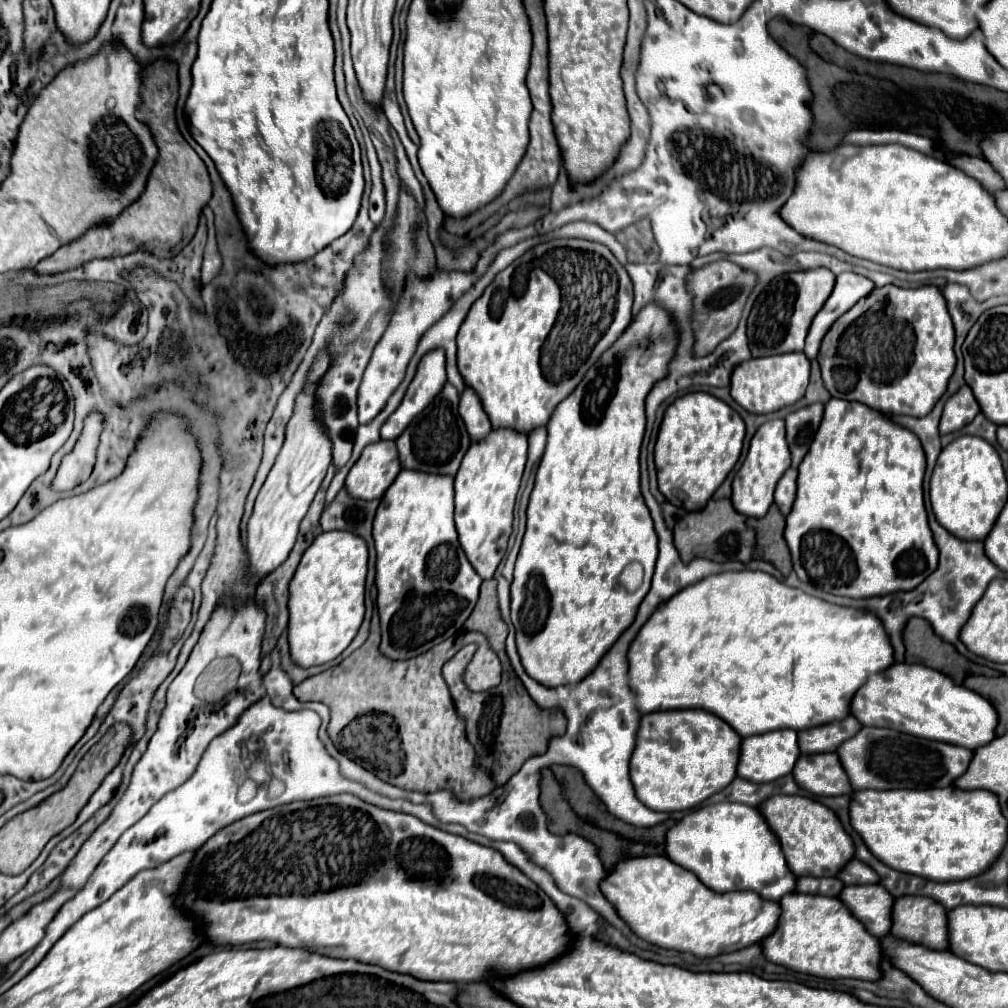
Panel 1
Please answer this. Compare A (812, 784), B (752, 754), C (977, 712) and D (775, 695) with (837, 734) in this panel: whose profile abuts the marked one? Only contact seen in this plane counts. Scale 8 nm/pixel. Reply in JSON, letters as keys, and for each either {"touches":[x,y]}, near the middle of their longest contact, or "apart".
{"A":{"touches":[819,753]},"B":{"touches":[798,743]},"C":{"touches":[856,718]},"D":{"touches":[823,724]}}

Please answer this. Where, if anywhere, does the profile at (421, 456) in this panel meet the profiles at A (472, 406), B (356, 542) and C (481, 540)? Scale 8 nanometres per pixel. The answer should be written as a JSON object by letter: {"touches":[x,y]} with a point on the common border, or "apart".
{"A":{"touches":[462,420]},"B":"apart","C":{"touches":[462,459]}}

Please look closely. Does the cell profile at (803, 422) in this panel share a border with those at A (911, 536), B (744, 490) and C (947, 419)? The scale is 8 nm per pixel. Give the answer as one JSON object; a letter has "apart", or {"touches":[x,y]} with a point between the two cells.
{"A":{"touches":[812,437]},"B":{"touches":[787,442]},"C":"apart"}

